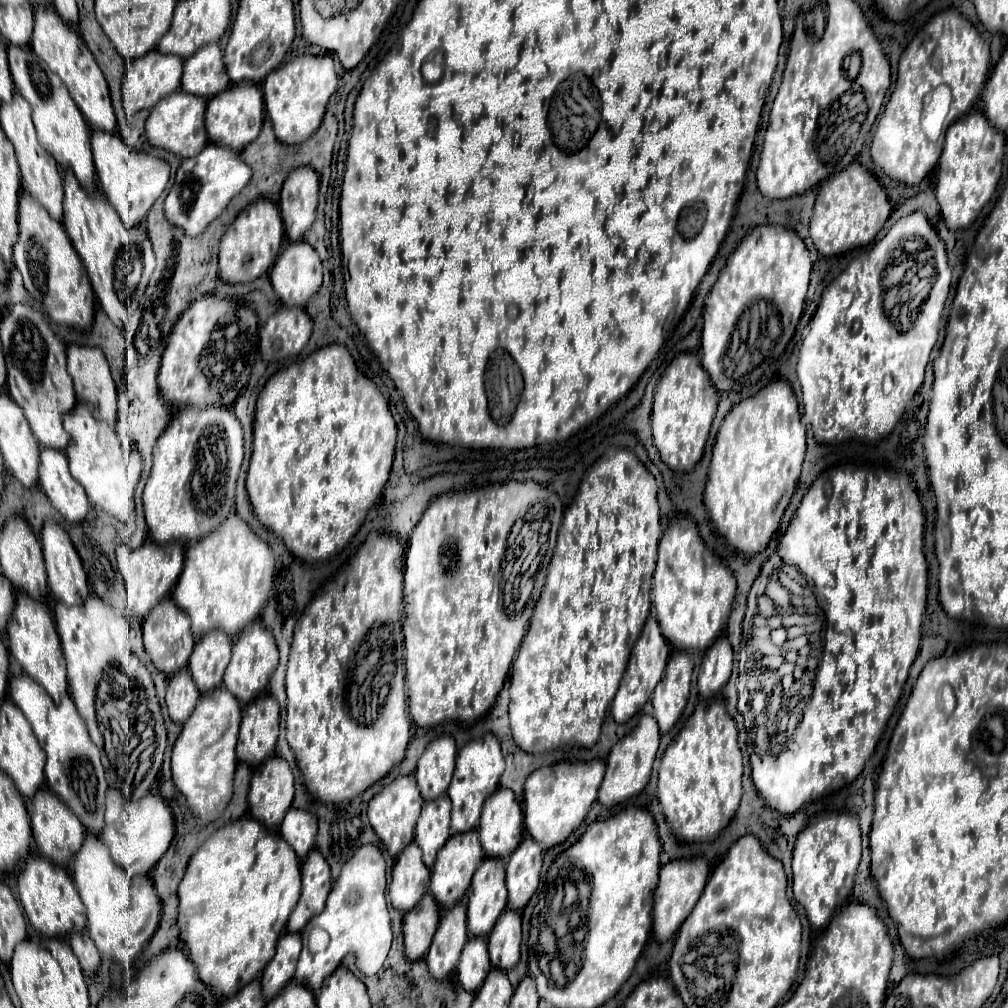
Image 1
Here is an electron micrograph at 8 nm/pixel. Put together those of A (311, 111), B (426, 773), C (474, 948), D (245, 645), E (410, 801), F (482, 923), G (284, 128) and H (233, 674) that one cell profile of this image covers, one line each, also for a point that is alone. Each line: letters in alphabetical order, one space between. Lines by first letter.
A G
B
C
D H
E
F

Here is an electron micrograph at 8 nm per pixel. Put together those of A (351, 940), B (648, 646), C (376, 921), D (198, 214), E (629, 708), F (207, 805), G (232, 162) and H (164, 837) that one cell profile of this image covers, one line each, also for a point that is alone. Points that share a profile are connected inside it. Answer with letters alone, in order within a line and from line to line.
A C
B E
D G
F
H

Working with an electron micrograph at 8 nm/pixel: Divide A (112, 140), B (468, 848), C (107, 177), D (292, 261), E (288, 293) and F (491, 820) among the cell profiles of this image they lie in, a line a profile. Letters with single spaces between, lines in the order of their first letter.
A C
B
D E
F

